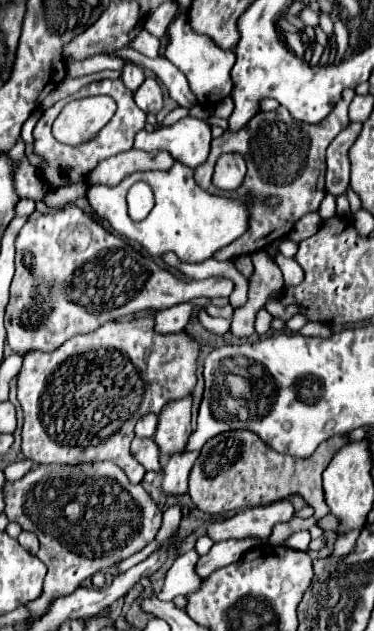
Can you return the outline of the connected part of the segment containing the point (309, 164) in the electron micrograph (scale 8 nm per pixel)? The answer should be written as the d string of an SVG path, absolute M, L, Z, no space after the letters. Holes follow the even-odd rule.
M347 89L341 95L341 101L335 105L335 111L327 115L321 123L307 125L291 119L289 111L285 107L279 107L275 111L259 111L243 129L231 131L227 129L221 137L213 139L211 143L211 153L205 163L195 167L195 181L209 193L225 195L225 197L237 197L241 191L253 191L255 193L255 203L249 209L251 211L251 221L249 221L249 231L235 243L227 245L223 251L219 251L217 259L219 261L231 261L239 255L245 253L255 253L265 247L269 247L275 239L283 239L289 235L293 225L311 211L319 209L321 199L325 197L325 151L329 143L349 125L349 103L353 99L355 91ZM221 153L241 153L247 161L247 175L245 181L241 183L239 189L235 191L223 191L217 189L209 183L209 177L213 173L215 161ZM277 197L279 205L269 207L267 199Z

